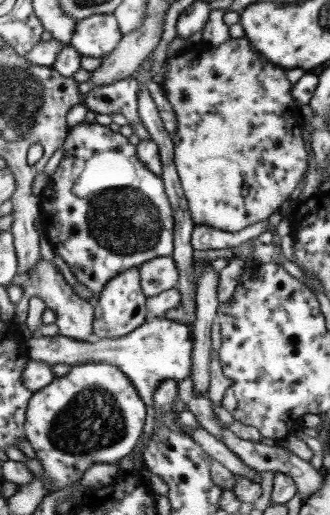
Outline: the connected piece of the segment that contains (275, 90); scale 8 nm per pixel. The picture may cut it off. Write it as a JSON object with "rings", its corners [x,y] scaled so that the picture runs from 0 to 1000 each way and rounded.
{"rings":[[[745,72],[700,74],[697,80],[673,83],[652,91],[597,91],[591,99],[542,103],[524,109],[524,115],[506,115],[497,126],[497,151],[485,167],[503,192],[521,204],[527,214],[536,249],[527,262],[530,278],[530,318],[545,342],[548,359],[555,361],[561,383],[573,394],[579,421],[594,435],[606,439],[633,439],[673,445],[676,449],[718,450],[742,447],[776,433],[812,427],[827,414],[855,414],[870,394],[891,384],[891,379],[912,365],[918,340],[930,336],[930,285],[918,274],[918,245],[906,243],[906,206],[894,188],[882,184],[888,161],[870,153],[864,132],[809,117],[791,118],[791,105],[767,103],[767,83]]]}

